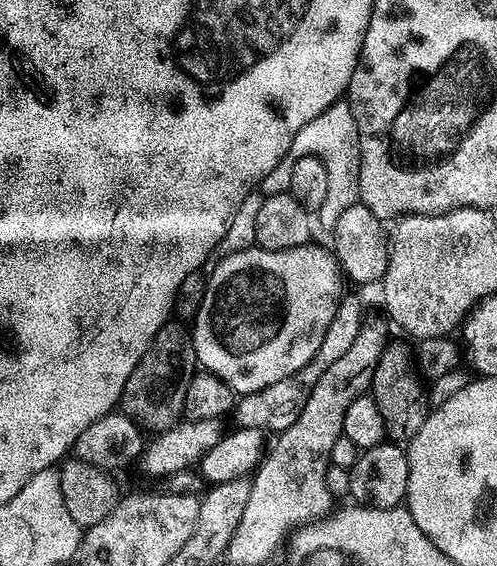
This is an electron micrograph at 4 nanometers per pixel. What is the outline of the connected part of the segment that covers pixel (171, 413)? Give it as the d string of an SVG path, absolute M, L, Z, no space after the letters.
M186 330L182 334L182 359L170 359L170 363L138 363L136 369L132 369L132 377L128 377L122 390L121 414L137 423L143 432L169 431L183 418L184 393L188 393L188 381L192 381L195 374L194 340Z

